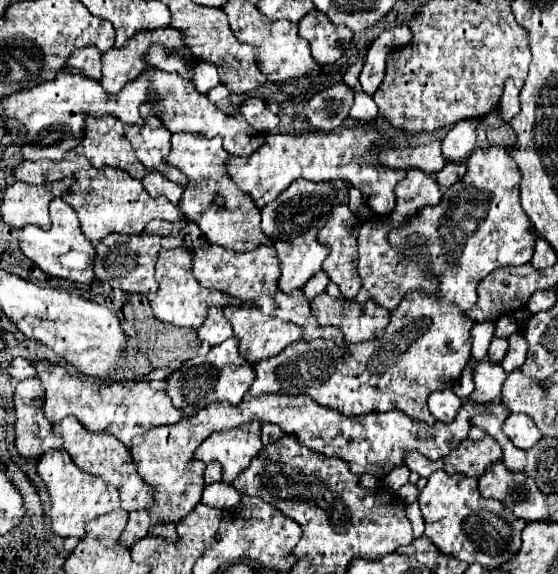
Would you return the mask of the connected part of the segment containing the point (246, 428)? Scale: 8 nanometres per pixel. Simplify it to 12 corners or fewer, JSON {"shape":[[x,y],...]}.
{"shape":[[252,419],[216,431],[198,447],[196,459],[220,461],[232,483],[262,449]]}

